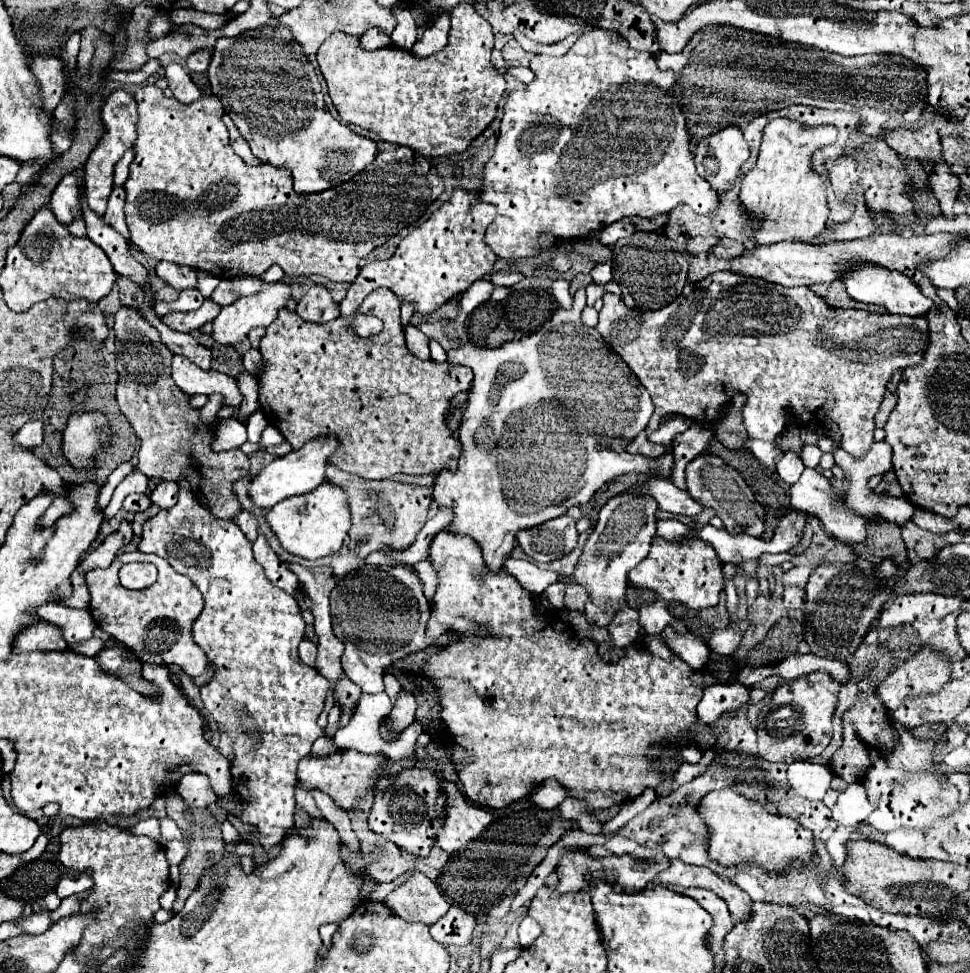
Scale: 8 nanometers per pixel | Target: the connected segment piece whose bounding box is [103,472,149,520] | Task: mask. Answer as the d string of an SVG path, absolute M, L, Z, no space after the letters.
M139 472L127 476L123 482L119 482L119 486L117 486L115 492L113 492L113 498L111 498L109 506L103 510L105 520L111 520L111 518L117 514L117 510L121 508L125 496L129 496L129 494L133 494L133 492L143 494L143 492L147 490L147 486L149 486L149 478L143 476L143 474L139 474Z

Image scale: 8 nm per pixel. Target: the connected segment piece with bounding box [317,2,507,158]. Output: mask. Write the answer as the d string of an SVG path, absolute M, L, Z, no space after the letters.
M483 2L473 6L459 4L451 12L449 44L425 60L397 46L369 52L359 48L359 38L341 32L329 36L317 52L317 62L341 120L371 130L383 142L409 146L425 158L465 152L493 122L507 88L491 62L493 30L485 20L491 10Z

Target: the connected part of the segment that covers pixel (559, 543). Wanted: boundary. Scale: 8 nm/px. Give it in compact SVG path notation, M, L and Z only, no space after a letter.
M559 516L537 528L517 532L517 544L535 562L553 562L569 554L577 544L577 528L571 516Z

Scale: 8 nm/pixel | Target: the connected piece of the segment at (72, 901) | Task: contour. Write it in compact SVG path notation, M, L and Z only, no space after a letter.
M87 890L87 892L81 892L81 894L75 894L75 896L69 896L69 898L65 898L63 902L61 902L61 906L57 908L57 916L53 914L51 916L51 924L55 924L55 920L59 920L61 916L71 916L73 912L77 912L77 906L79 906L79 900L81 900L81 896L85 896L85 894L89 894L91 890Z

